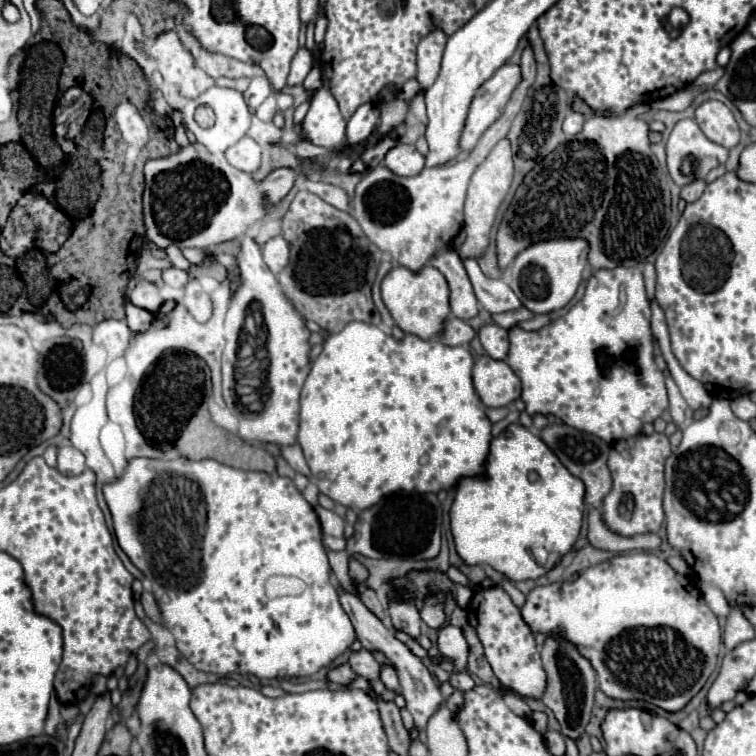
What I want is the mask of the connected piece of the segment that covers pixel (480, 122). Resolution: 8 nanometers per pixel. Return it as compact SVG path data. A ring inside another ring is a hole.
M503 64L475 94L465 130L461 134L461 150L471 152L481 134L503 114L505 104L511 98L511 92L521 80L519 66L515 64Z

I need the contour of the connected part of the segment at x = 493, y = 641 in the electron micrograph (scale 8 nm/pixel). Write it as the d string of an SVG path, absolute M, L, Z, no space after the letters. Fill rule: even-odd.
M501 586L479 590L473 594L467 606L467 618L469 624L477 630L477 636L485 648L485 658L489 660L499 682L523 698L541 700L547 688L541 656L537 652L533 630L523 620L519 608L511 602L511 596Z

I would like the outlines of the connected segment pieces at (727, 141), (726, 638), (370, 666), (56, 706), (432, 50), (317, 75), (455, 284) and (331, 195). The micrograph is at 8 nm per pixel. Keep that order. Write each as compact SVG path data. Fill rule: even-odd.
M717 100L703 102L695 110L695 120L711 142L715 142L727 150L739 144L739 126L737 126L731 110L725 104L721 104Z
M733 608L727 624L725 624L725 632L723 632L723 642L727 650L733 650L737 644L753 640L755 638L755 628L743 618L739 608Z
M361 648L359 652L353 652L351 658L349 658L349 664L351 664L351 668L353 668L359 676L363 676L367 682L377 682L377 680L379 680L381 666L379 666L379 662L373 658L371 652L367 652L367 650L363 650L363 648Z
M53 692L49 701L47 722L45 722L45 734L51 736L55 732L55 728L57 728L57 724L61 724L61 722L63 722L61 704L57 702L57 695Z
M441 28L431 30L417 46L417 80L421 88L427 88L435 82L439 68L441 68L441 58L445 50L447 36Z
M313 66L313 70L309 72L309 76L305 78L305 82L303 82L303 86L307 88L307 90L317 90L317 88L321 88L321 70L319 70L319 66Z
M443 250L433 258L431 266L435 266L447 280L449 290L451 290L451 312L461 318L461 320L471 320L479 308L477 308L477 298L473 292L473 286L469 282L467 270L457 256L455 250Z
M305 178L305 186L307 186L309 192L317 194L321 200L325 200L331 206L335 206L337 210L351 212L349 194L343 188L337 188L333 184L327 184L327 182L321 182L321 180L309 180L309 178Z

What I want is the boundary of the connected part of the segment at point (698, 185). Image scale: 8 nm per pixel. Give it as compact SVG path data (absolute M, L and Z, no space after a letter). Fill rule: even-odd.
M697 180L697 182L691 182L689 186L683 186L681 188L681 198L687 202L687 204L691 204L691 202L695 202L701 194L703 194L703 190L705 190L705 182L703 180Z

